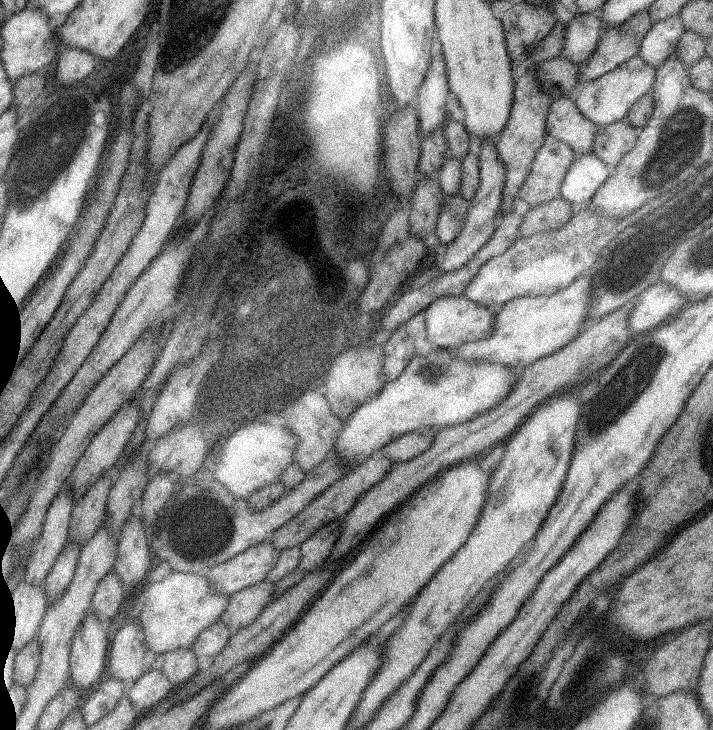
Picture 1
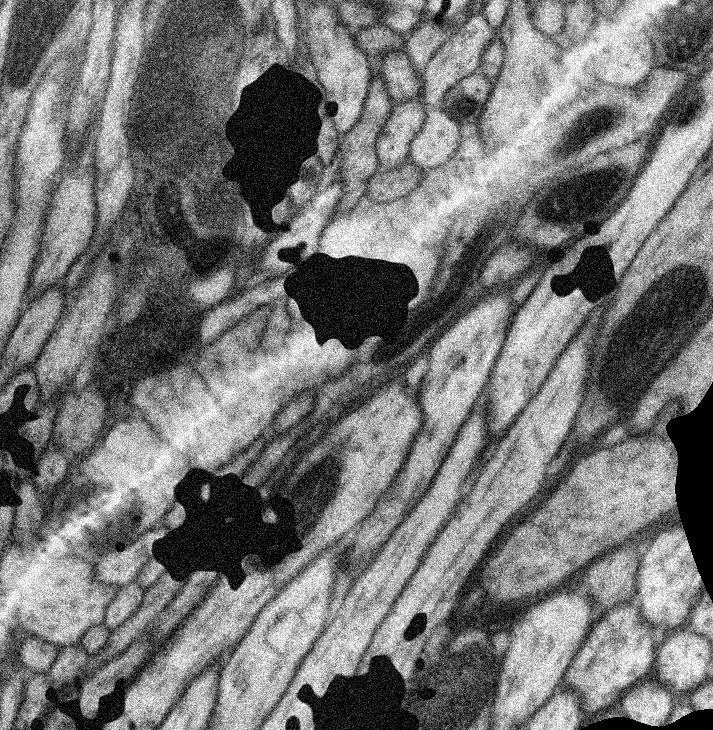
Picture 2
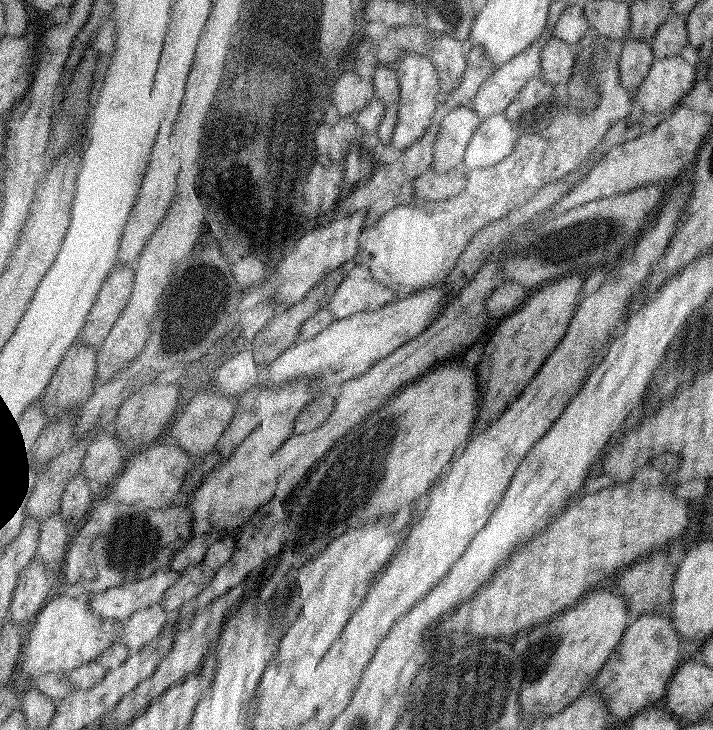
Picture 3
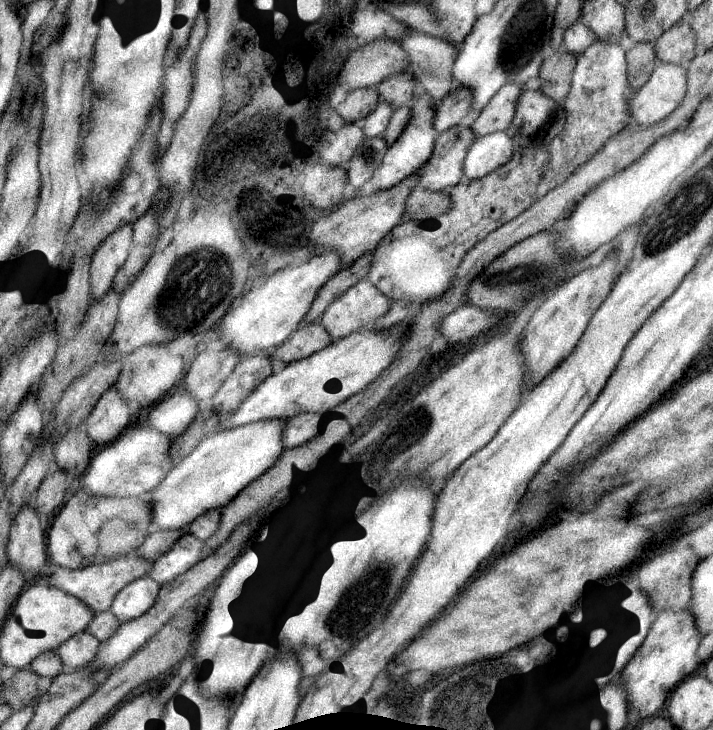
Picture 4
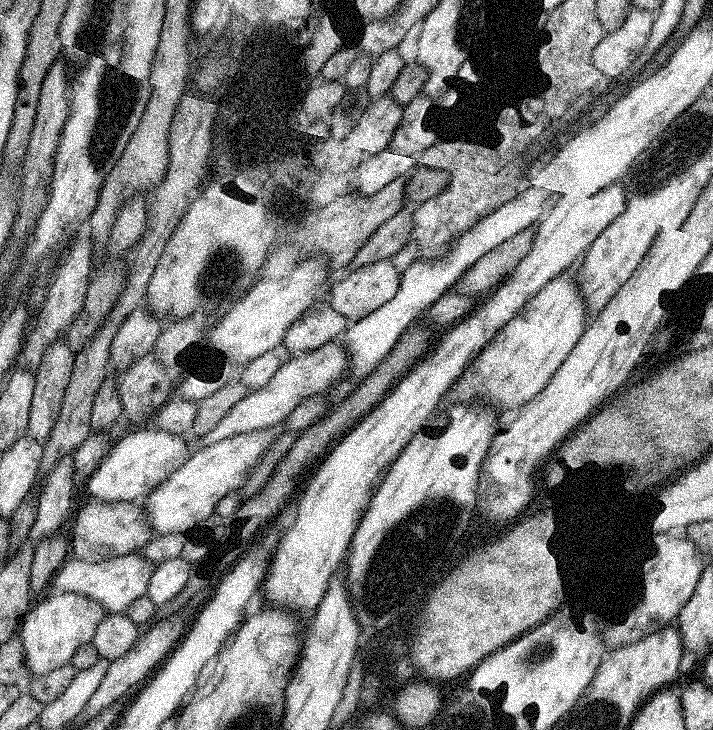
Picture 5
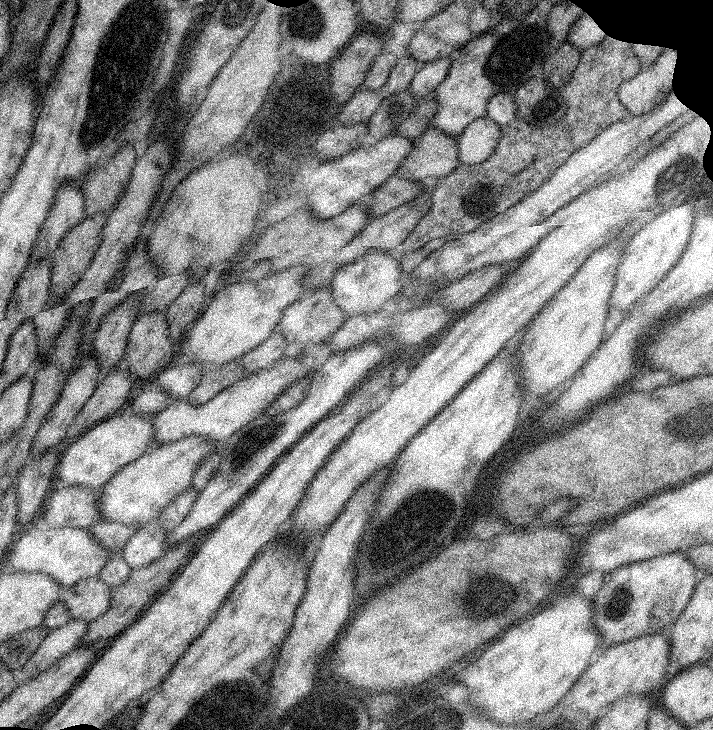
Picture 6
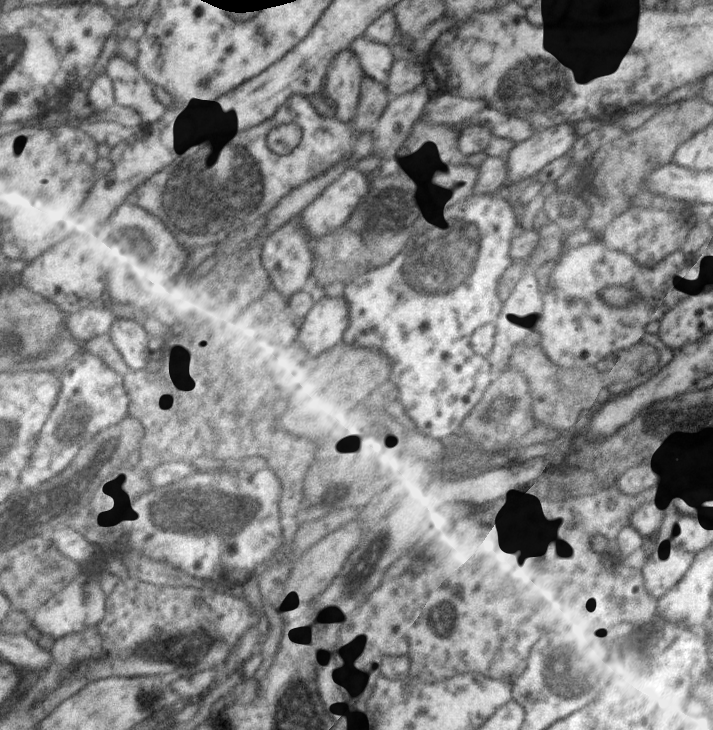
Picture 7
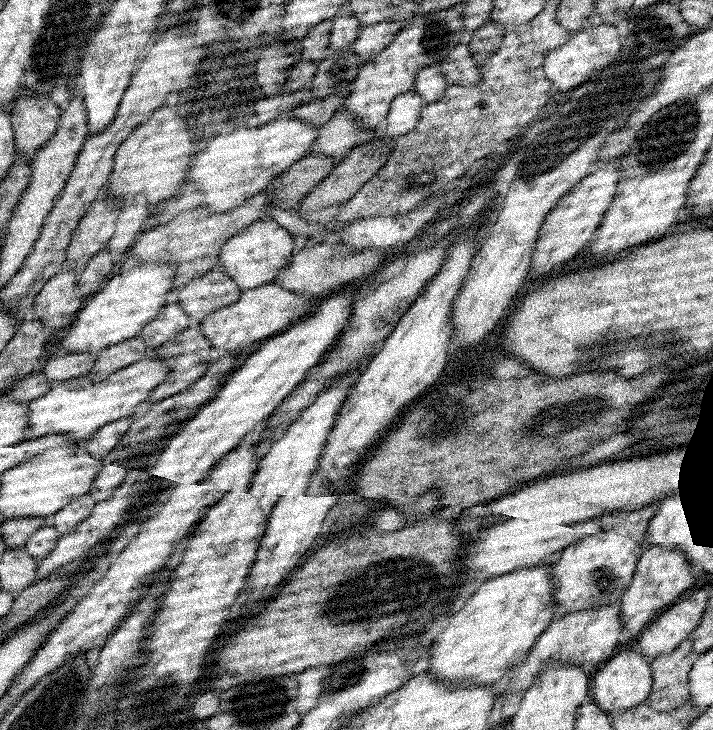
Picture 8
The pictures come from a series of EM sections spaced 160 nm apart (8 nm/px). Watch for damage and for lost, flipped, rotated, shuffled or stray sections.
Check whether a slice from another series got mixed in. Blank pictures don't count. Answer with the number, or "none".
7

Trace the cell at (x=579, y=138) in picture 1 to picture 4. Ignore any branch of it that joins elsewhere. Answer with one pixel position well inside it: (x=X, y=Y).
(x=432, y=59)

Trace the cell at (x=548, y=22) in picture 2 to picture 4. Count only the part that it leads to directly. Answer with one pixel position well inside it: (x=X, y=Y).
(x=607, y=17)

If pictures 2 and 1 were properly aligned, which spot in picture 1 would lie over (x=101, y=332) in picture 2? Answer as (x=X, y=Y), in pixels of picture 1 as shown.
(x=225, y=337)

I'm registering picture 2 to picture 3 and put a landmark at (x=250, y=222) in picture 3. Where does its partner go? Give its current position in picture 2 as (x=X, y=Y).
(x=192, y=233)

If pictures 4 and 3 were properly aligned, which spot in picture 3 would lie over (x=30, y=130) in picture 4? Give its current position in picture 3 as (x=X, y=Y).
(x=35, y=148)

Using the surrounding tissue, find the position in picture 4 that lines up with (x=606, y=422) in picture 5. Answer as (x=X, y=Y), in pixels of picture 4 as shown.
(x=577, y=451)

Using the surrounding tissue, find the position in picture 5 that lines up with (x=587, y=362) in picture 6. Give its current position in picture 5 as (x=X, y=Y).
(x=584, y=341)

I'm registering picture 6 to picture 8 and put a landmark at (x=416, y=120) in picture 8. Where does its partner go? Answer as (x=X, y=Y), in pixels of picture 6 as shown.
(x=481, y=143)

